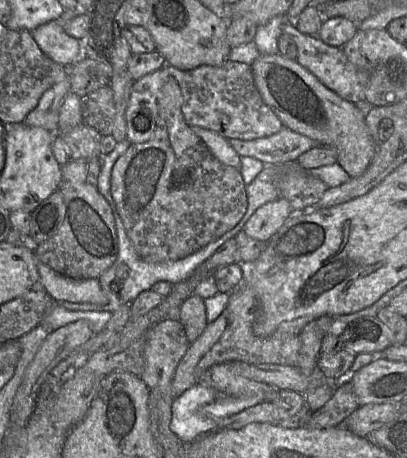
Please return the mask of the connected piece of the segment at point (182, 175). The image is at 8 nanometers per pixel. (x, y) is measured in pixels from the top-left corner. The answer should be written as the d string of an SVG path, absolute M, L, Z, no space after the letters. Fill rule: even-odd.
M170 79L158 93L157 127L153 137L144 143L131 144L126 152L118 158L112 169L111 194L117 212L137 254L146 262L178 261L196 253L233 229L245 215L248 206L246 185L240 170L221 163L212 155L204 142L193 132L192 127L186 123L182 114L182 103L183 97L179 84L176 80Z

